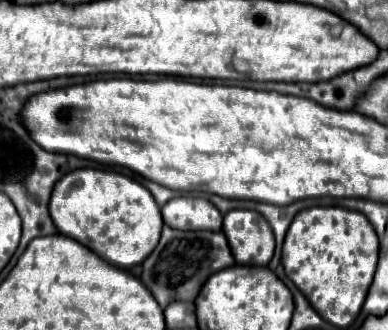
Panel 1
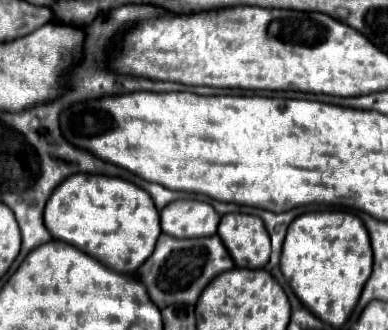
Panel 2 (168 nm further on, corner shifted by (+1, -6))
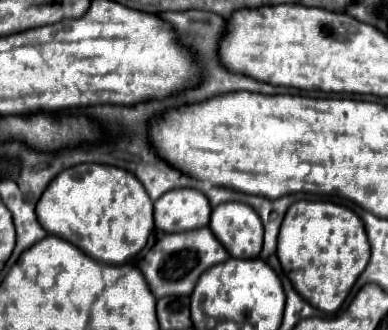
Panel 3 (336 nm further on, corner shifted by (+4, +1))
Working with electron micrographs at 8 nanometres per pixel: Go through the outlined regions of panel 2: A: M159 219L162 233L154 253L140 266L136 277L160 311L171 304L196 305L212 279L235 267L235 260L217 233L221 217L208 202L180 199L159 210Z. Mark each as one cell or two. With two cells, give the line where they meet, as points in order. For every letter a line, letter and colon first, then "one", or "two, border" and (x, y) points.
A: two, border (162, 233), (181, 238), (209, 236), (216, 233)

